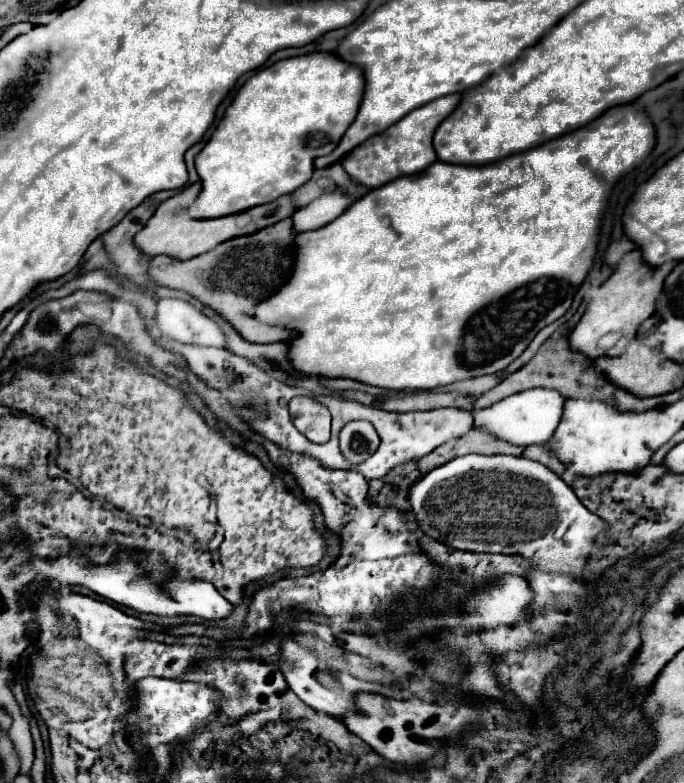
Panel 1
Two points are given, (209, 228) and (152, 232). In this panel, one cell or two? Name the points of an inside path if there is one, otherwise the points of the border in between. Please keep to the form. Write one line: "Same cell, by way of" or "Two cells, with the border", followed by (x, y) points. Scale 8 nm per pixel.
Same cell, by way of (181, 238)

